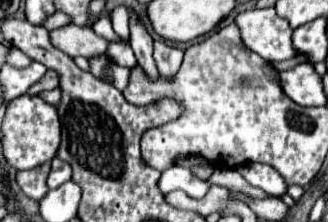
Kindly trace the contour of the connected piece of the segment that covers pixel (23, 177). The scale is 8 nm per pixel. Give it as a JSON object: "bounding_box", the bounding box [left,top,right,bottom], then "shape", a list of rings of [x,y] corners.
{"bounding_box":[16,163,50,201],"shape":[[[44,163],[44,165],[30,169],[30,171],[18,171],[16,183],[30,199],[40,201],[48,193],[48,185],[46,185],[48,173],[50,173],[50,163]]]}

